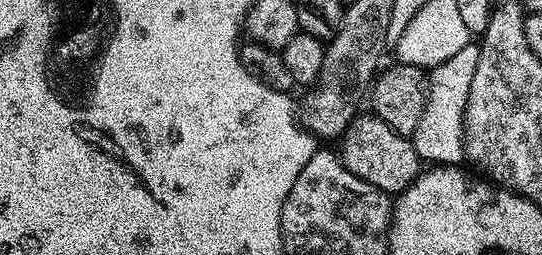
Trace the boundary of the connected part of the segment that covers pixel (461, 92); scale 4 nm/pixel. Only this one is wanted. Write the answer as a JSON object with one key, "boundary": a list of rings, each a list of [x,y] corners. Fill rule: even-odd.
{"boundary":[[[470,42],[463,46],[463,50],[459,50],[459,54],[447,58],[447,62],[435,66],[428,73],[429,97],[425,103],[423,118],[419,118],[419,126],[415,126],[411,137],[422,162],[433,166],[457,166],[466,159],[465,111],[471,94],[471,78],[475,78],[475,66],[478,62],[479,47]]]}

